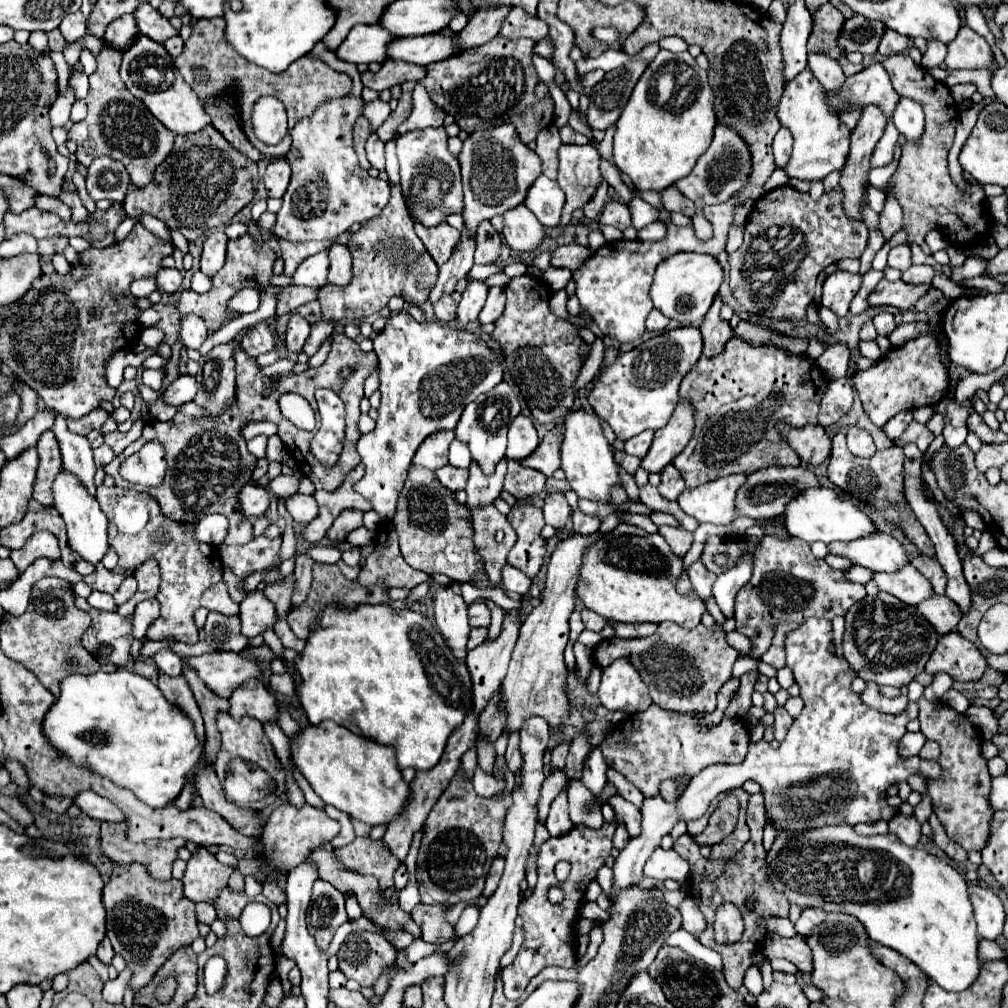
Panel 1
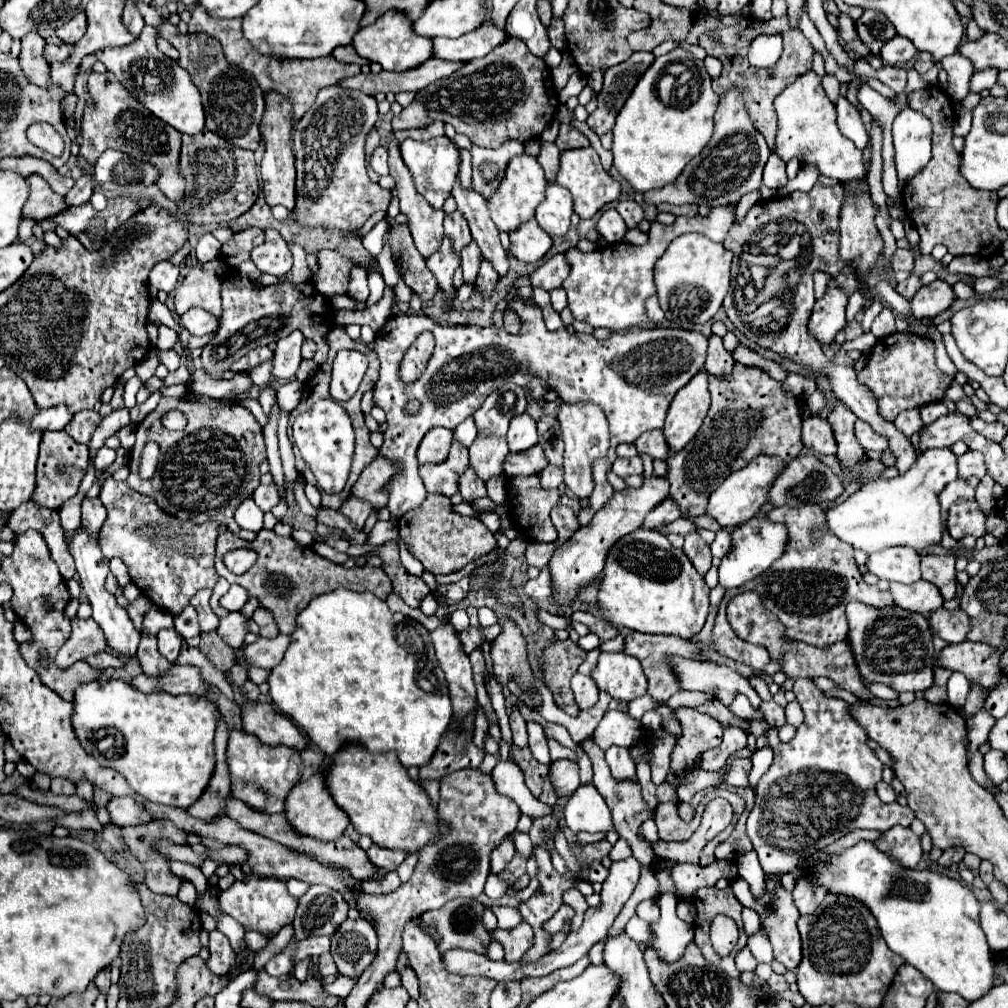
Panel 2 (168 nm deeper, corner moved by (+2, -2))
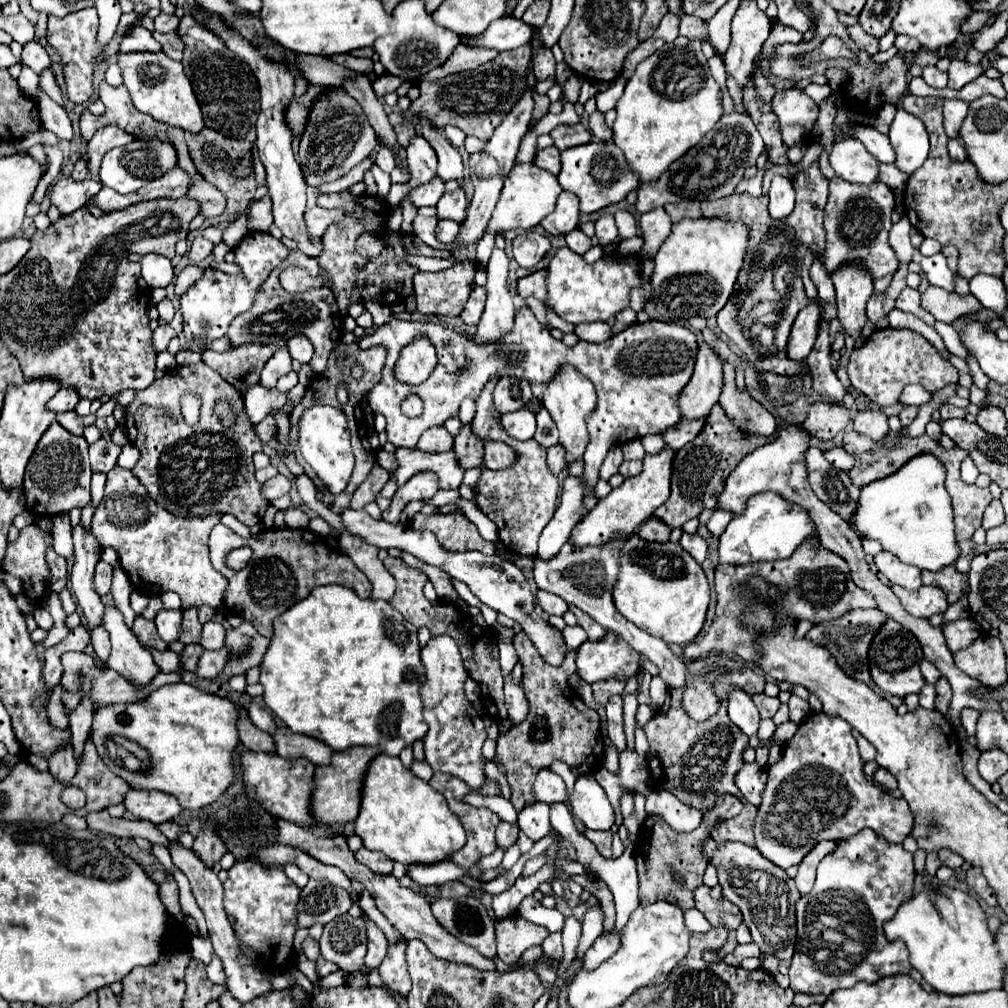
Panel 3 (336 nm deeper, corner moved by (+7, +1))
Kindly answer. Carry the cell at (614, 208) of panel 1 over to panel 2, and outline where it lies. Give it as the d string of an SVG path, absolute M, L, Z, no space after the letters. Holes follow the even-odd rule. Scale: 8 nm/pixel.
M608 209L602 213L598 219L598 233L608 241L608 243L620 243L626 233L626 223L620 219L620 213L616 209Z

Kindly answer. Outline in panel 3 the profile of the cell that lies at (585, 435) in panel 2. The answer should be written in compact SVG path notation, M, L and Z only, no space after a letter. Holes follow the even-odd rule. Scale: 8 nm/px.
M563 364L563 368L559 368L559 376L555 376L555 380L551 380L551 384L545 386L541 402L559 428L559 442L567 450L567 464L583 458L585 446L589 442L585 420L595 410L595 404L597 404L595 386L591 384L591 380L587 380L581 372L575 372L571 364Z

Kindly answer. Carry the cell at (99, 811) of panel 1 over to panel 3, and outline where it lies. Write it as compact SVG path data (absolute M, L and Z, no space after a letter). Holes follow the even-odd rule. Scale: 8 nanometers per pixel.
M129 790L123 800L127 812L131 812L139 820L149 820L153 824L167 822L177 818L183 808L177 800L159 790Z

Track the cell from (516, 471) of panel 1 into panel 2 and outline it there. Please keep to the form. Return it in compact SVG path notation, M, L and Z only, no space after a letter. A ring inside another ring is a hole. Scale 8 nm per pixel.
M548 465L544 471L540 471L538 479L540 479L540 487L556 489L556 487L562 485L564 477L562 477L562 469L558 469L556 465Z

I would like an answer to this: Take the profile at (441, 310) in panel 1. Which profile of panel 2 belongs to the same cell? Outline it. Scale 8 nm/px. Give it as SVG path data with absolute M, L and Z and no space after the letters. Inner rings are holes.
M444 237L442 247L436 251L436 255L432 259L428 259L428 269L432 271L432 275L438 281L440 291L444 293L444 311L448 311L452 307L454 295L456 295L456 289L452 285L452 275L454 275L456 267L460 267L460 261L452 255L452 249L448 243L450 243L450 239Z

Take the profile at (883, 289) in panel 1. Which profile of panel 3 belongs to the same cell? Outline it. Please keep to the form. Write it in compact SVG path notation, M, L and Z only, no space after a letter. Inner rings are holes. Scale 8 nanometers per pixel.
M937 286L927 288L927 292L921 296L921 306L945 324L953 324L955 320L959 320L963 316L983 310L983 306L979 304L979 300L973 294L959 296L955 292L949 292L949 290L943 290Z

